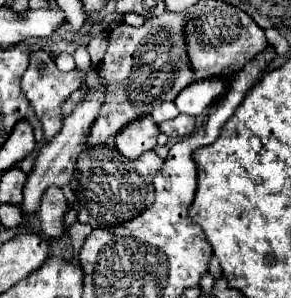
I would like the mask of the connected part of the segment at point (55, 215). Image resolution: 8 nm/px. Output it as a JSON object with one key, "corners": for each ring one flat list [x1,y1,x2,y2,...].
{"corners":[[49,187,41,199,39,207,39,221,41,231,49,239,61,239,65,235,63,217,67,213,67,199,59,187]]}

